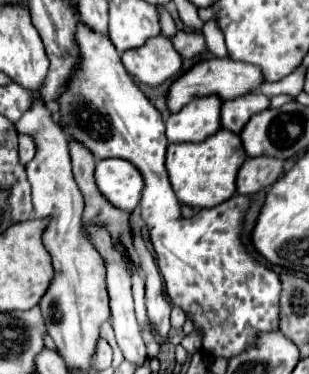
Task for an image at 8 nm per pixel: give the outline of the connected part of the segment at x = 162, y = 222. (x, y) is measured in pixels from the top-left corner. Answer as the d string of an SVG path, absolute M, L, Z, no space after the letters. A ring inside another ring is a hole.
M82 23L76 33L76 41L80 45L80 71L68 83L64 89L60 101L60 113L62 113L62 127L70 139L80 139L84 147L88 147L98 159L104 157L120 157L130 161L144 179L144 191L142 191L142 219L146 221L146 227L150 231L150 241L156 251L156 261L160 267L160 273L164 275L164 285L168 289L168 297L174 305L180 305L186 315L194 319L194 325L204 331L202 349L210 351L212 357L226 357L238 355L244 347L252 345L256 341L258 331L276 331L278 329L278 301L280 301L280 277L270 267L262 265L256 259L256 253L242 243L242 231L244 231L244 217L252 203L246 195L234 195L228 201L212 207L212 209L200 209L194 217L184 219L180 215L180 203L168 183L168 175L164 171L164 151L168 147L168 139L164 135L164 121L158 109L144 97L144 93L138 89L138 85L130 79L126 73L120 53L116 47L112 47L112 41L104 35L96 35L94 31L88 31Z

